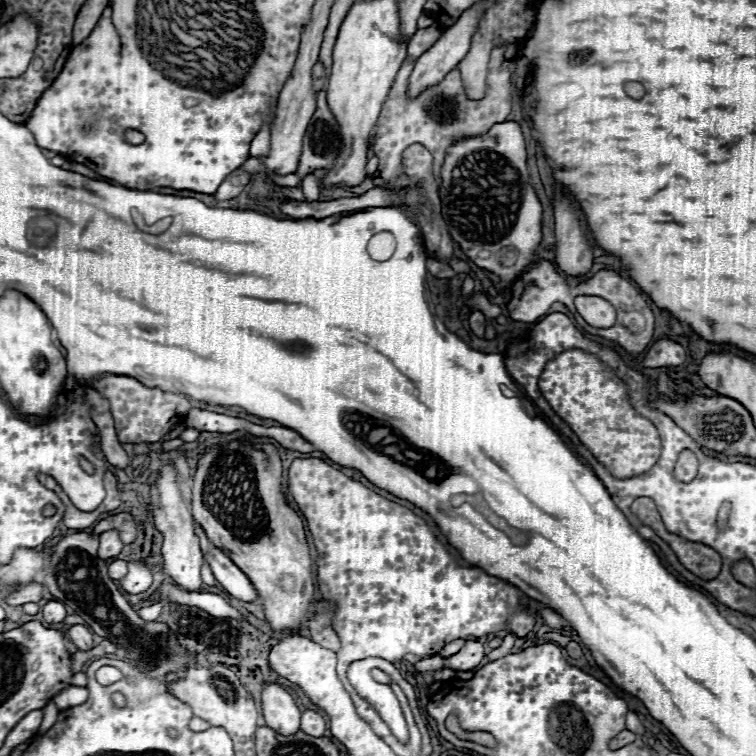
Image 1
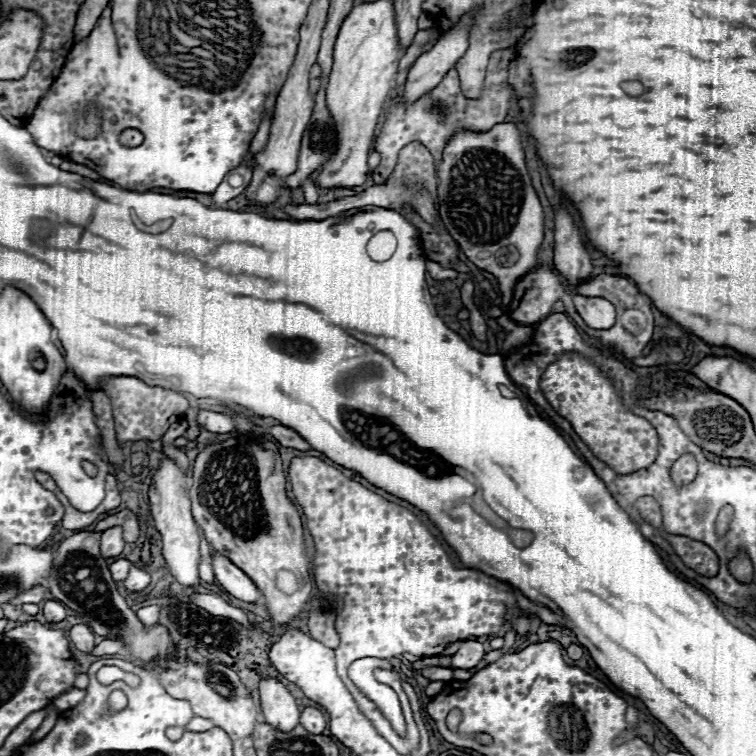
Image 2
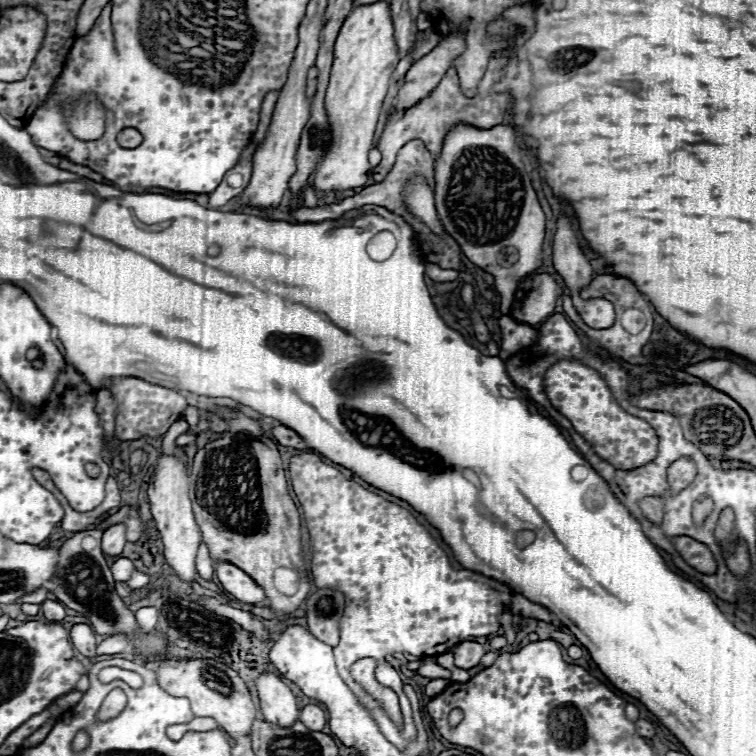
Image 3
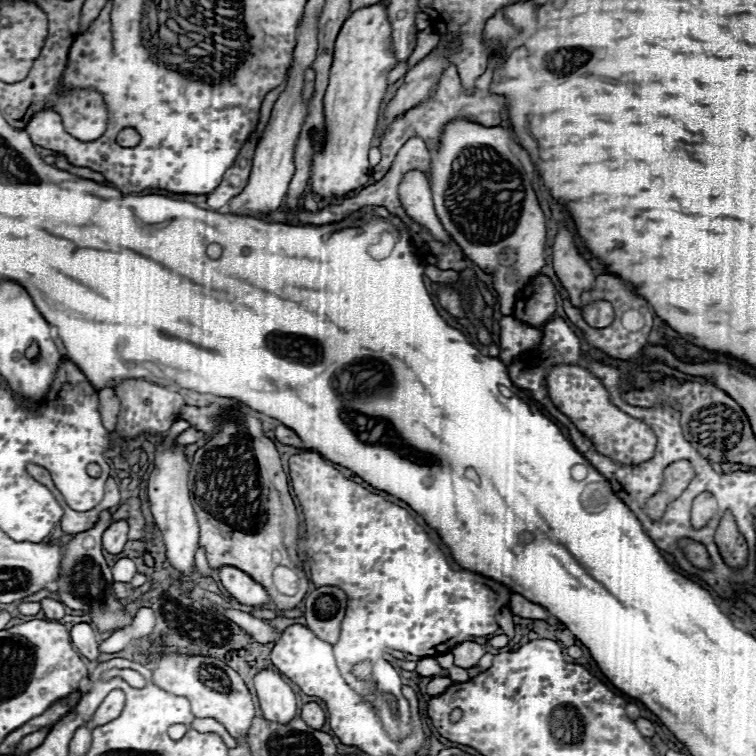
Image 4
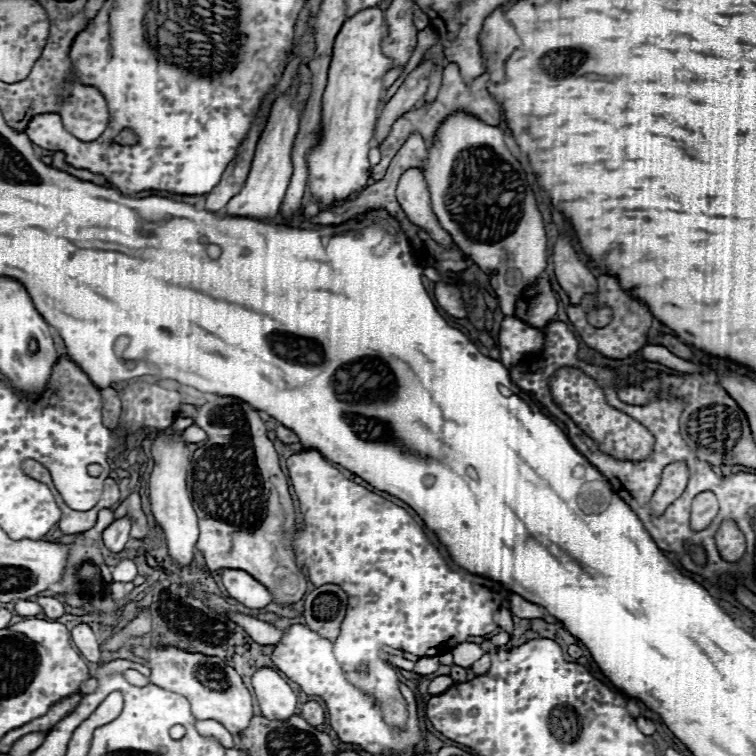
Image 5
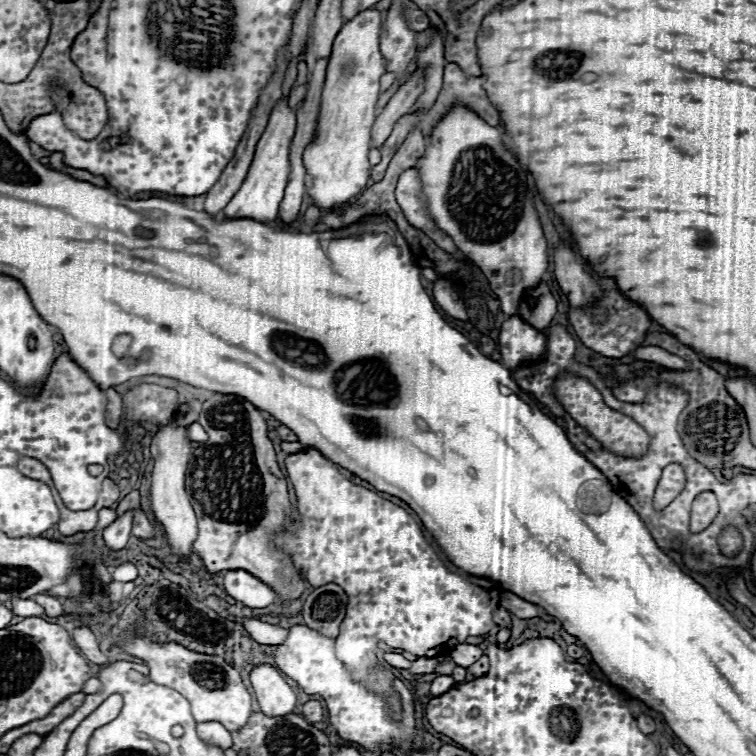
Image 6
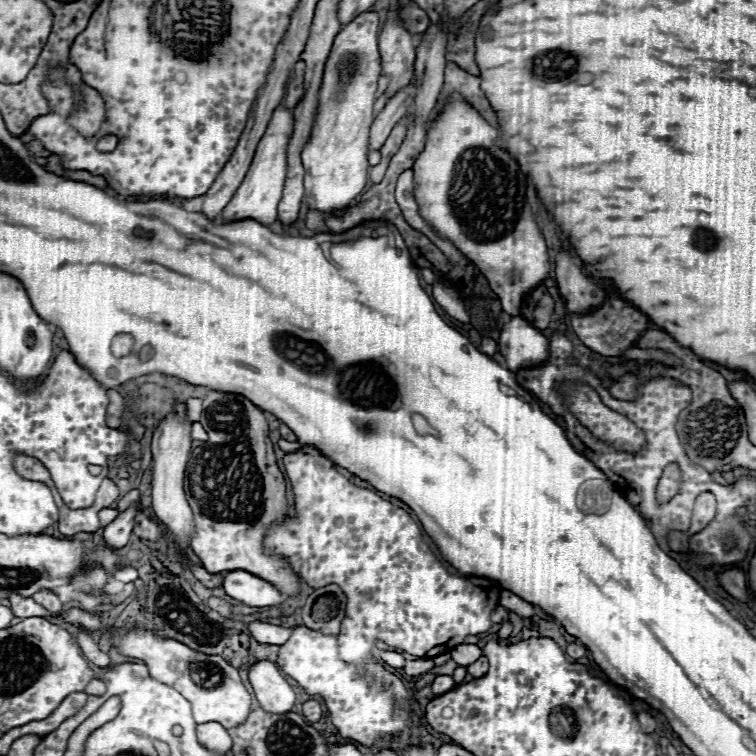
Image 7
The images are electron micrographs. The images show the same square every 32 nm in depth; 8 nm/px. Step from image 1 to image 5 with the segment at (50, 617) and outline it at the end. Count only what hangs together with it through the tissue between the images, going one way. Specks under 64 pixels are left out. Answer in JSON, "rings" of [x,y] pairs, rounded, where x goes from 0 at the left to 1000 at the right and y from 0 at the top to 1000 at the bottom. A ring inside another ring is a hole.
{"rings":[[[50,788],[48,796],[58,804],[58,812],[61,812],[63,817],[79,817],[79,815],[85,815],[85,799],[82,799],[77,791]]]}

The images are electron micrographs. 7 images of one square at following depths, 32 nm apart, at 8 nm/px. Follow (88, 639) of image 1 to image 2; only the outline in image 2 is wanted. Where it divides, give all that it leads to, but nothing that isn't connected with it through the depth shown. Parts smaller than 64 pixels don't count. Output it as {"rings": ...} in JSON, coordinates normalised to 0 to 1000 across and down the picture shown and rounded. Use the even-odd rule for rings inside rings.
{"rings":[[[101,825],[93,831],[93,847],[101,854],[101,860],[111,862],[111,865],[122,865],[124,860],[124,836],[119,833],[119,828],[114,825]]]}

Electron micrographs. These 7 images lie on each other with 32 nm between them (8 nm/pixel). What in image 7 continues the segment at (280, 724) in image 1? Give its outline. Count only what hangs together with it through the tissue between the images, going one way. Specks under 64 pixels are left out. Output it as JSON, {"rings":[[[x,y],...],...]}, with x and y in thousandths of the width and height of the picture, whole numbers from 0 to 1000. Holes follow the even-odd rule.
{"rings":[[[341,873],[328,884],[328,899],[344,934],[360,944],[376,944],[389,934],[389,913],[373,894],[365,876]]]}

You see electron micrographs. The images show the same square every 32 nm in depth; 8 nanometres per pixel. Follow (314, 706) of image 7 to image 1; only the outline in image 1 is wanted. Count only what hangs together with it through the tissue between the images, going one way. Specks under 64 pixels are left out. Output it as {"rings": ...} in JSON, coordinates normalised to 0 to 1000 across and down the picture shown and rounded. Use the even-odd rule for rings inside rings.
{"rings":[[[402,939],[399,942],[399,966],[413,974],[426,974],[431,966],[431,955],[418,939]]]}

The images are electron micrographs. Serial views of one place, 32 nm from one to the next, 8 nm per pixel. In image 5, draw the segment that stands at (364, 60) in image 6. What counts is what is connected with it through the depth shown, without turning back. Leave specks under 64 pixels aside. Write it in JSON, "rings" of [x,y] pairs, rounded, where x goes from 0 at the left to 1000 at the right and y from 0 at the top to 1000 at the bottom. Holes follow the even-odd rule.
{"rings":[[[484,11],[466,24],[460,24],[452,34],[452,40],[444,48],[442,56],[442,69],[439,69],[439,82],[434,90],[434,111],[429,119],[426,130],[426,175],[423,185],[415,196],[407,198],[405,214],[407,214],[407,251],[410,257],[426,270],[426,272],[439,272],[442,267],[460,265],[466,257],[476,254],[484,249],[487,235],[489,235],[489,214],[487,214],[487,198],[489,198],[489,185],[492,185],[492,172],[500,156],[500,135],[505,127],[505,101],[516,93],[519,79],[505,71],[505,48],[513,45],[508,21],[503,11]]]}

